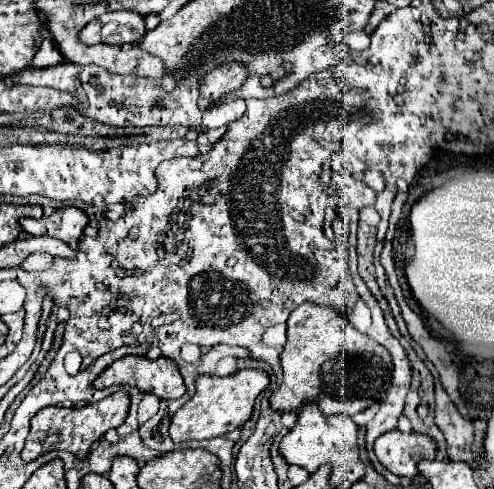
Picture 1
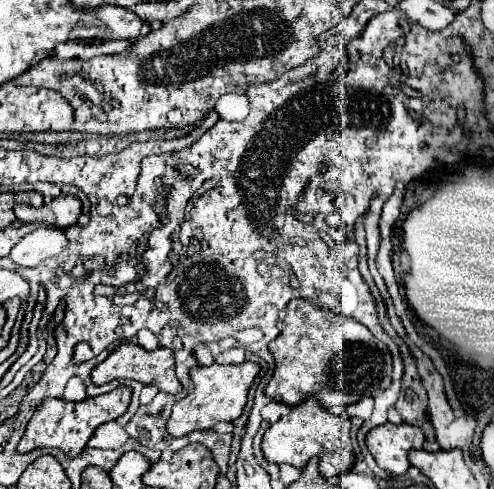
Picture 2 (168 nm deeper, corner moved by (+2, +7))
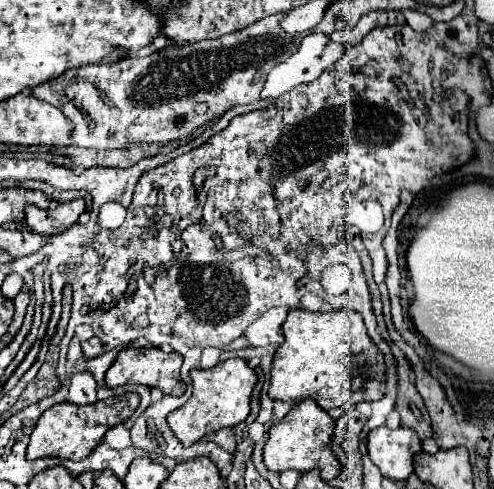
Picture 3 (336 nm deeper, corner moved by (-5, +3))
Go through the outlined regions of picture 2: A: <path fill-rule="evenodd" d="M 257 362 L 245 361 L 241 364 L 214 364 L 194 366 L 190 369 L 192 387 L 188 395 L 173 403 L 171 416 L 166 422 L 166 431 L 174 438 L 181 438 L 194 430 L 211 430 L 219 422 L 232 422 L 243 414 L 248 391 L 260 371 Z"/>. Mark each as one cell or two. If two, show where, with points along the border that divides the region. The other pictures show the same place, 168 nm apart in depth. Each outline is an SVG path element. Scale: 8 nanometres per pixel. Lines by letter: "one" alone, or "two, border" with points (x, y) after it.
A: one

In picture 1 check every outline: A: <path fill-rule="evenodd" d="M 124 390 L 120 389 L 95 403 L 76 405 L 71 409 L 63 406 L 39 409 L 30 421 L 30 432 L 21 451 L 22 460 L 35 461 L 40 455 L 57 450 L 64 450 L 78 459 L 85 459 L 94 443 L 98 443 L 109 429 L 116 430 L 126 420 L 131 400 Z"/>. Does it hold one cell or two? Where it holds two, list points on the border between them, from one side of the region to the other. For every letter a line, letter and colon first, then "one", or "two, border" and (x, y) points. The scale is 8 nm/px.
A: one

